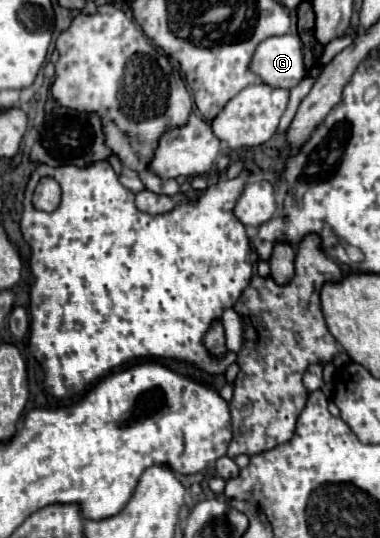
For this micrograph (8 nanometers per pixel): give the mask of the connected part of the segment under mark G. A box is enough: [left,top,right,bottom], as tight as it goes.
[251,34,305,90]

